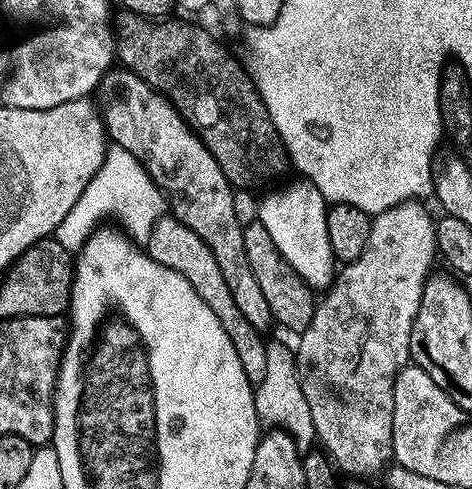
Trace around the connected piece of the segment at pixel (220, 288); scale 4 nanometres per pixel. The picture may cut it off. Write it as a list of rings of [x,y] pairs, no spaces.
[[[166,213],[157,219],[151,229],[147,242],[147,254],[151,256],[159,265],[169,266],[176,273],[181,273],[187,277],[195,292],[219,317],[223,329],[227,329],[227,337],[231,337],[231,345],[235,345],[235,353],[239,353],[239,361],[243,361],[243,373],[247,373],[250,383],[256,385],[263,381],[263,373],[267,370],[267,353],[265,352],[266,340],[239,313],[239,305],[235,305],[235,297],[231,297],[231,289],[227,289],[227,281],[223,281],[223,273],[219,273],[219,264],[215,262],[215,253],[207,249],[203,237],[187,225],[183,225],[172,214]]]

